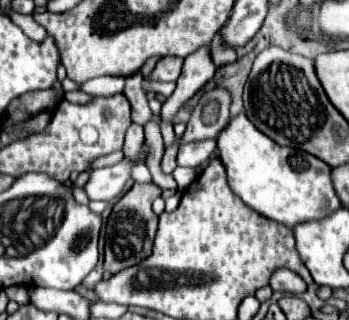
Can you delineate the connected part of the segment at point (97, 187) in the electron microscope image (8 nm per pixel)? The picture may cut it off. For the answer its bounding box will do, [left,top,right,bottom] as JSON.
[84,144,150,200]

